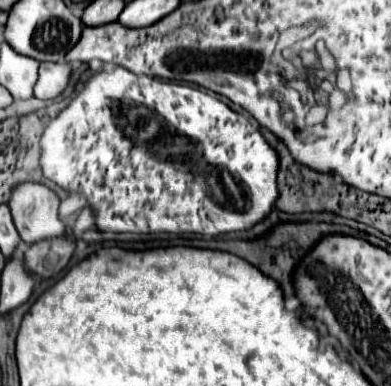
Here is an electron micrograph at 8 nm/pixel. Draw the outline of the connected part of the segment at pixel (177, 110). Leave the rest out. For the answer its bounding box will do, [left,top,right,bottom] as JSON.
[41,67,277,235]

